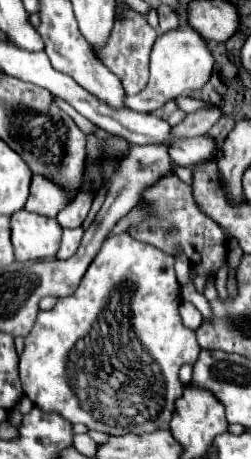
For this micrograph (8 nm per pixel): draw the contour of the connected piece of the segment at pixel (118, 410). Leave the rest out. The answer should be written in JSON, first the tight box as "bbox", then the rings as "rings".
{"bbox":[20,232,200,436],"rings":[[[128,232],[104,240],[76,292],[58,298],[52,310],[38,312],[20,356],[24,394],[42,412],[56,412],[72,424],[84,424],[88,430],[110,436],[168,430],[174,402],[184,392],[178,370],[182,364],[194,364],[200,354],[196,332],[180,320],[180,302],[180,284],[174,274],[172,256],[150,244],[132,240]]]}

